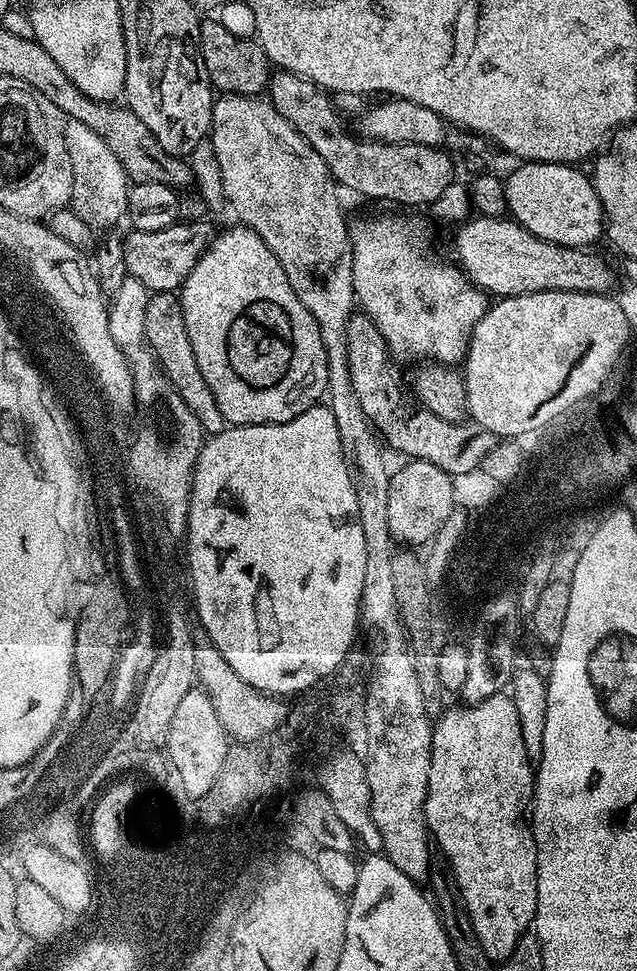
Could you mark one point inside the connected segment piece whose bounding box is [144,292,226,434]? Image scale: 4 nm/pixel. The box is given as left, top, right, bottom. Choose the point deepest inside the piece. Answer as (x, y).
(165, 332)

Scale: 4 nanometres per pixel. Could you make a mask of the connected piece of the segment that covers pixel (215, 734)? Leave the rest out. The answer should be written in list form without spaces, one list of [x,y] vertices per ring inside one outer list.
[[[192,686],[188,693],[182,697],[182,702],[175,707],[174,718],[170,722],[170,734],[166,749],[170,758],[180,768],[180,775],[184,777],[188,792],[195,798],[199,798],[208,784],[213,783],[216,769],[221,766],[227,748],[230,745],[230,737],[224,731],[222,722],[218,722],[218,714],[214,710],[214,704],[204,689]]]

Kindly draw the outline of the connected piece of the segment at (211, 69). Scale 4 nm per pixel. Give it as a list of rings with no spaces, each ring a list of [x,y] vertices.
[[[201,19],[198,24],[198,55],[204,59],[206,79],[212,83],[217,93],[230,96],[260,96],[268,87],[270,79],[270,61],[264,53],[264,47],[255,39],[243,40],[235,36],[220,20]]]

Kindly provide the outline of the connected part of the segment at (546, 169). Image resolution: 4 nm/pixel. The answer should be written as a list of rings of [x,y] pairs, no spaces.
[[[520,162],[504,180],[506,202],[511,219],[530,234],[567,248],[587,249],[606,232],[604,208],[591,179],[570,164]]]

